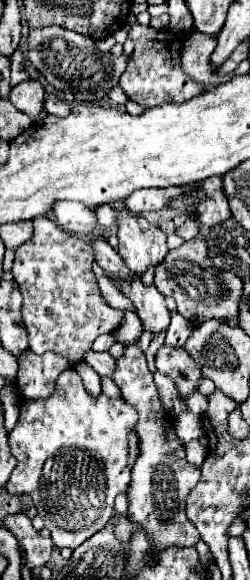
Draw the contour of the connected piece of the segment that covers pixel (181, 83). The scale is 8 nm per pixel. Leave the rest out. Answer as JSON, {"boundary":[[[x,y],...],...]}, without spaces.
{"boundary":[[[128,16],[130,38],[134,42],[134,52],[126,60],[126,70],[120,78],[120,88],[124,94],[144,108],[158,106],[162,102],[186,102],[204,92],[204,84],[192,80],[182,70],[182,44],[184,36],[174,34],[172,30],[156,30],[152,26],[138,24],[136,16]]]}

